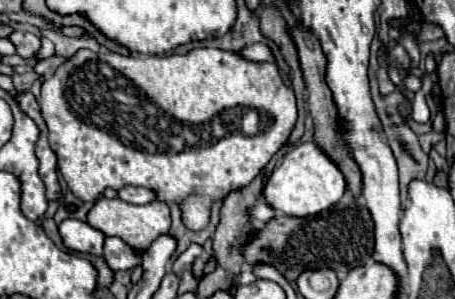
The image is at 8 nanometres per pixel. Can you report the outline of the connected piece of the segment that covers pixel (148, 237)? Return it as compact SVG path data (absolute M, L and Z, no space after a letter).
M100 197L94 207L88 211L88 225L94 229L100 229L104 235L116 235L126 245L130 245L136 251L146 251L152 241L156 241L160 235L166 235L170 231L172 219L170 219L170 207L162 201L150 201L146 205L132 205L120 199L106 199Z

